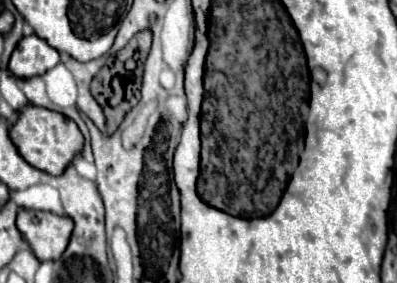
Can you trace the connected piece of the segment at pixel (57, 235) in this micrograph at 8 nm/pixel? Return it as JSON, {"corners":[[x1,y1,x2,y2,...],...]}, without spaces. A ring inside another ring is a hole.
{"corners":[[23,208,17,216,17,228,29,242,35,256,45,262,61,258,71,240,73,220,69,216,57,216,53,212]]}

